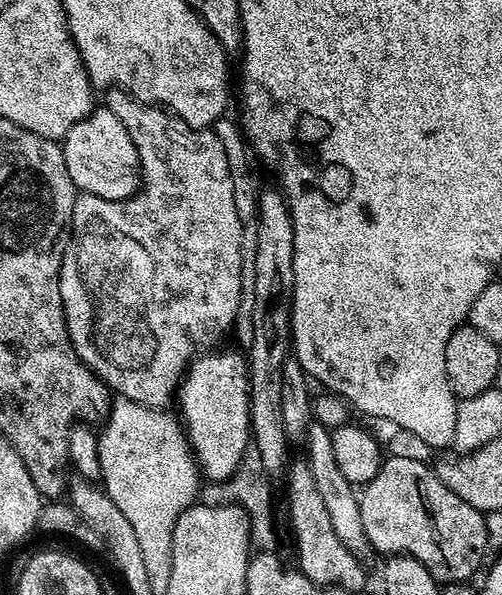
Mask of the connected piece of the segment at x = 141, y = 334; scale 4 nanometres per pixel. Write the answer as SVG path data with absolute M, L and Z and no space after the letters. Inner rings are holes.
M119 87L108 88L104 95L104 106L108 107L111 113L115 113L119 121L123 121L127 133L131 133L131 141L135 141L135 149L139 153L141 162L143 182L140 191L132 195L130 199L104 199L84 193L78 194L73 206L73 222L65 244L65 256L61 266L61 296L65 310L65 328L69 331L69 340L75 353L103 380L110 392L116 393L120 398L130 399L148 407L165 409L170 406L168 403L172 399L174 402L190 363L198 355L214 350L220 344L217 342L225 334L229 335L234 330L241 289L240 269L244 229L235 209L235 189L232 188L223 141L219 141L219 137L212 129L187 125L187 121L183 121L173 112L165 110L164 107L141 103Z

